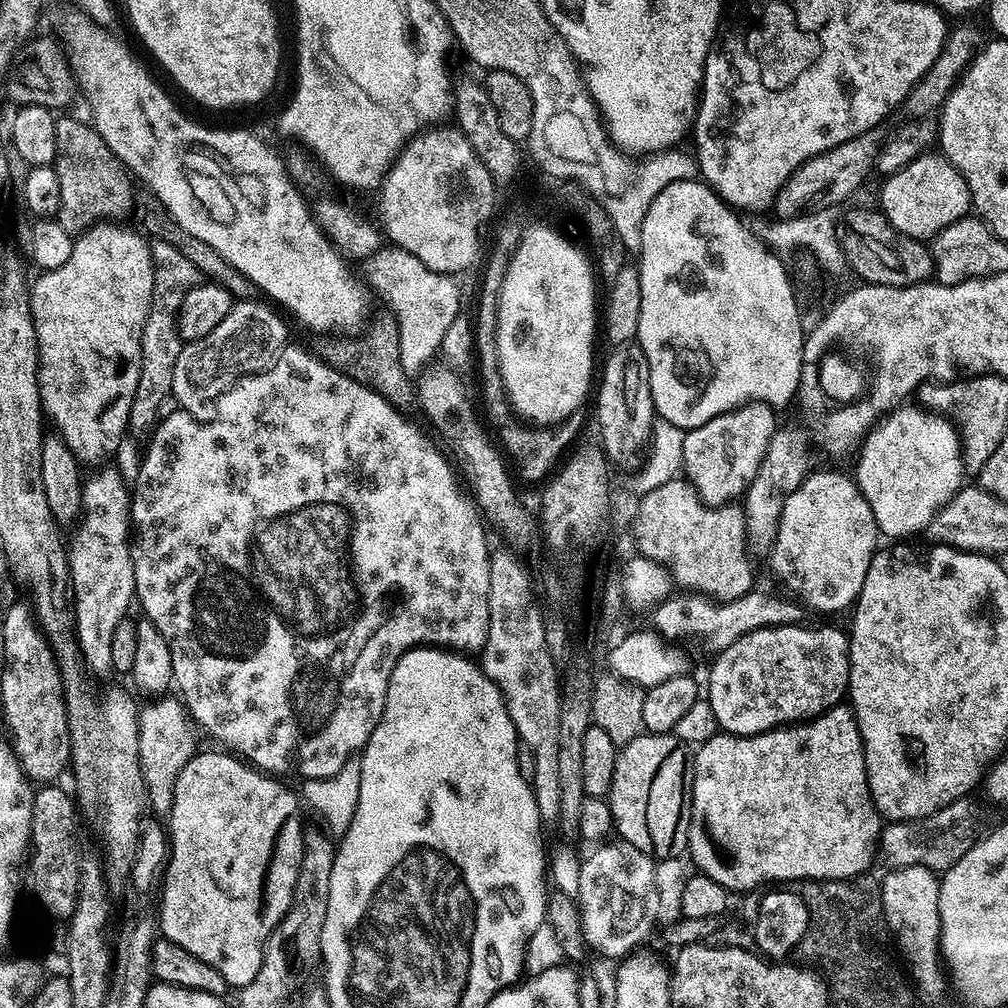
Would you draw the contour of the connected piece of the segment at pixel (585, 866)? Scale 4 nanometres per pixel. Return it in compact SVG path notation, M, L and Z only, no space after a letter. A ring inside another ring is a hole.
M624 840L604 842L580 866L578 894L580 921L587 945L602 956L624 958L648 936L657 923L658 890L655 886L656 864L653 857L642 854Z

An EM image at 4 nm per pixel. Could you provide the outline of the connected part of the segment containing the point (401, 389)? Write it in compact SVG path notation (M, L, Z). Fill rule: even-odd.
M387 319L376 325L362 340L333 339L336 341L326 353L326 359L339 372L382 394L382 398L386 398L391 404L405 406L404 404L410 403L411 400L413 403L414 384L404 375L404 360L400 357L400 327L396 325L395 319Z

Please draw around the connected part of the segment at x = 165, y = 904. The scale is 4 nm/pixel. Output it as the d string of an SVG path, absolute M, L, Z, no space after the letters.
M204 750L197 751L192 760L186 762L181 774L178 776L177 785L174 786L174 798L170 819L172 819L172 828L170 824L170 851L167 855L167 868L164 870L162 881L162 891L160 896L160 920L158 919L158 928L162 933L163 939L174 942L178 946L182 946L182 950L190 950L190 954L194 954L194 958L202 958L202 962L214 966L214 970L218 970L218 974L222 974L222 978L226 978L226 982L233 989L239 990L245 988L250 982L254 982L254 974L258 974L258 970L262 966L262 958L264 957L264 947L268 944L270 934L275 928L280 925L280 920L288 913L288 908L292 904L292 895L294 894L294 886L298 882L298 870L302 866L302 854L304 853L304 833L306 831L305 825L300 825L300 808L302 809L301 801L298 799L297 793L292 792L287 788L287 783L281 782L275 775L261 772L259 768L245 762L243 759L237 758L235 755L229 754L224 750L216 750L220 752L204 752Z

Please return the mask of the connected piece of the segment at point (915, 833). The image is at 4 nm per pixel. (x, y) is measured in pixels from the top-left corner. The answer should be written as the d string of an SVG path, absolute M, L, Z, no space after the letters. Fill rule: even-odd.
M955 800L950 806L943 807L942 810L935 811L924 819L902 820L887 823L881 829L881 836L877 845L878 858L880 854L881 862L886 866L885 869L905 868L910 865L920 865L923 868L930 869L937 874L943 874L951 869L962 854L970 850L970 846L976 843L978 831L976 832L976 822L972 812L967 805L968 802Z

